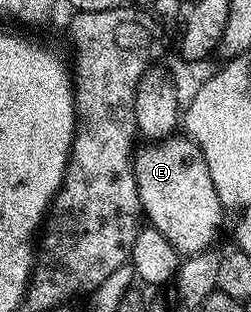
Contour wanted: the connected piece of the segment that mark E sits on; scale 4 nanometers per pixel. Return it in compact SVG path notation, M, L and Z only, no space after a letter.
M170 135L154 140L152 143L145 143L141 149L134 152L133 174L141 200L141 211L144 220L150 226L163 231L163 236L171 242L182 255L204 253L210 248L209 245L217 237L217 228L221 225L221 200L215 191L215 183L211 183L211 171L207 171L207 159L203 159L203 151L193 142L188 135Z

